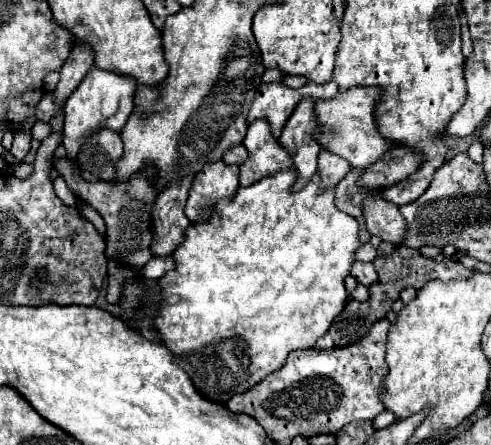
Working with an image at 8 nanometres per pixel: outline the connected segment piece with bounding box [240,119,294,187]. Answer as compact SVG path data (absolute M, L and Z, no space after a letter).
M256 119L250 123L244 137L244 147L248 149L248 163L240 167L240 185L252 185L268 175L274 175L284 169L292 169L292 157L284 147L278 145L278 139L270 131L266 119Z

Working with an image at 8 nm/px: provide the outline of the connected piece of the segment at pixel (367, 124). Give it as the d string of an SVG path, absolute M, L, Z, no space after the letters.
M352 87L348 91L340 91L330 101L316 103L316 117L322 123L322 135L316 135L320 145L348 159L354 167L368 167L376 163L388 149L396 147L390 139L382 137L376 125L376 103L380 101L380 87Z

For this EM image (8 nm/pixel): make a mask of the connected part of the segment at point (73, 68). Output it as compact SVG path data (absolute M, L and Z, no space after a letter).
M76 45L72 49L70 57L66 59L66 63L60 69L60 83L52 91L52 97L58 107L62 107L64 101L72 95L72 91L76 91L80 81L92 69L92 63L94 63L92 49L88 49L86 45Z

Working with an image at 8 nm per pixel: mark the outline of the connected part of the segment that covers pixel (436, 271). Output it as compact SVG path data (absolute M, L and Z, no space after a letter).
M398 245L390 255L380 255L374 259L374 267L378 271L378 281L374 285L370 285L370 299L366 303L360 303L360 301L354 301L350 299L344 307L344 311L332 321L328 333L316 341L314 349L318 351L324 351L324 349L334 349L334 347L346 347L346 345L352 345L356 343L358 339L362 339L370 327L380 321L390 309L392 309L392 303L400 297L400 291L404 287L422 287L424 283L432 281L432 279L442 279L442 281L450 281L450 279L456 279L456 277L466 277L470 271L464 269L456 259L444 259L444 261L434 261L434 259L426 259L424 255L420 255L420 251L412 249L412 247L404 247L404 245Z

